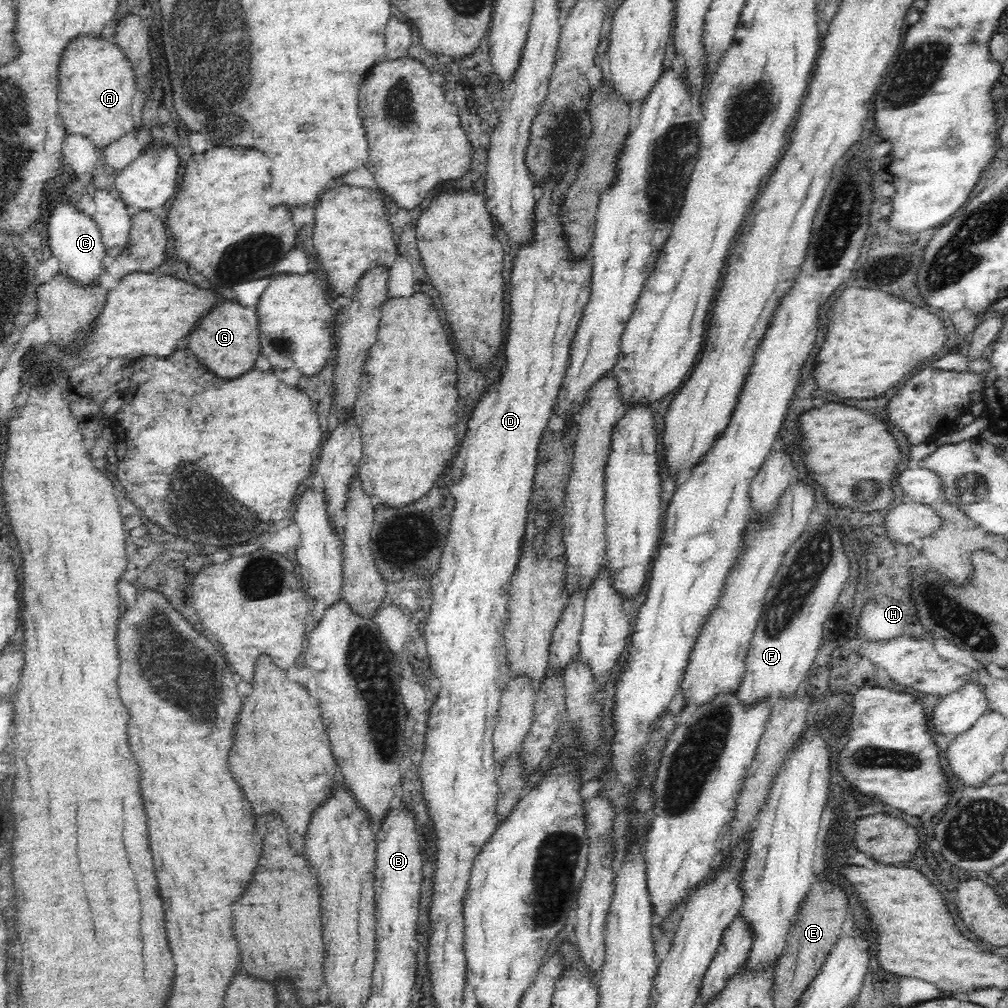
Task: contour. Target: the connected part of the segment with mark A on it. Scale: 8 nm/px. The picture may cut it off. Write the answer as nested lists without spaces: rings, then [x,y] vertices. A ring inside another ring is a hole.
[[[80,37],[71,42],[63,52],[62,62],[60,62],[58,90],[59,118],[67,134],[82,134],[98,148],[104,150],[106,146],[110,146],[112,142],[120,140],[135,129],[130,113],[136,96],[135,72],[124,51],[108,39],[94,40]]]

